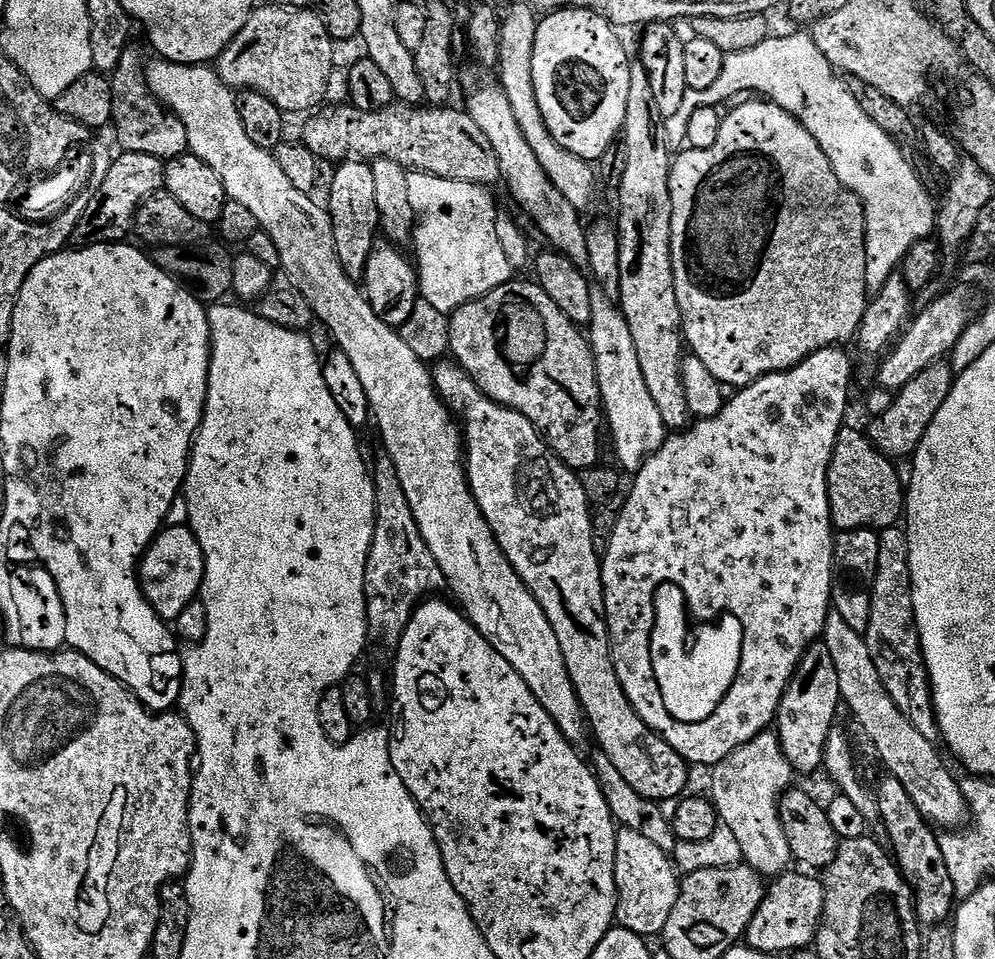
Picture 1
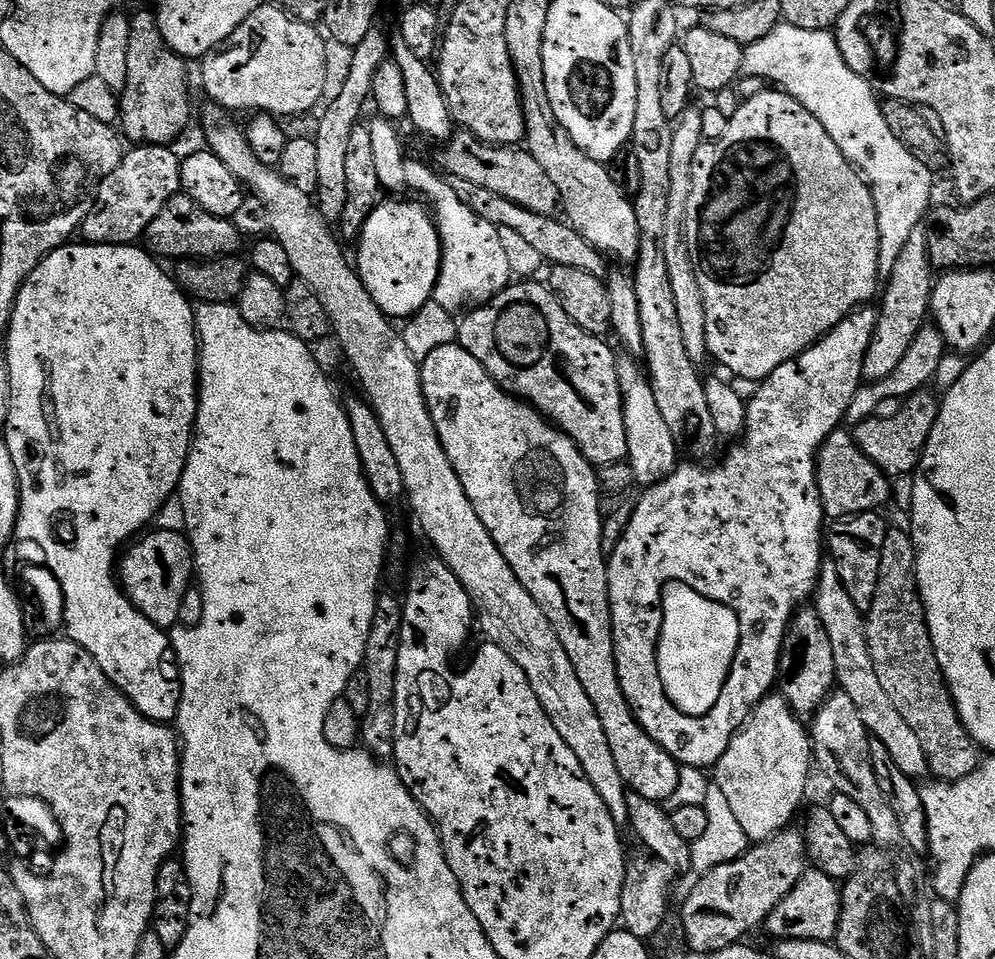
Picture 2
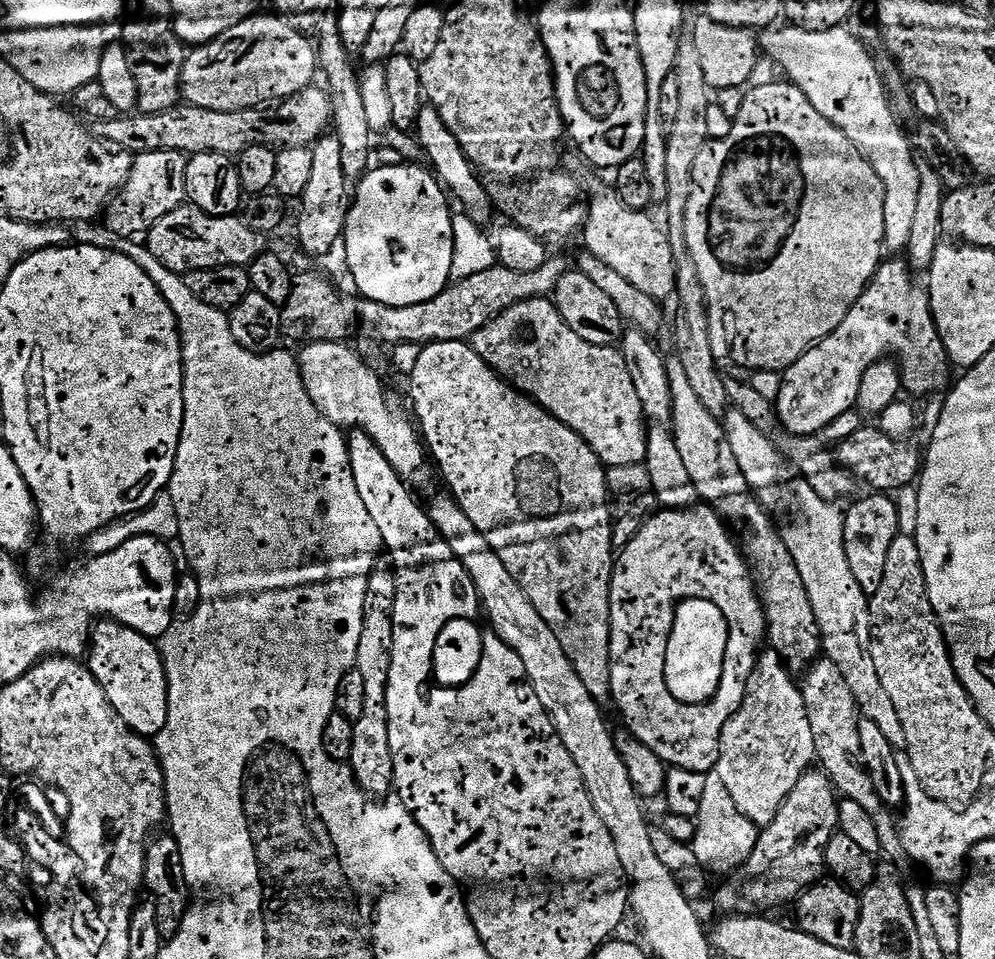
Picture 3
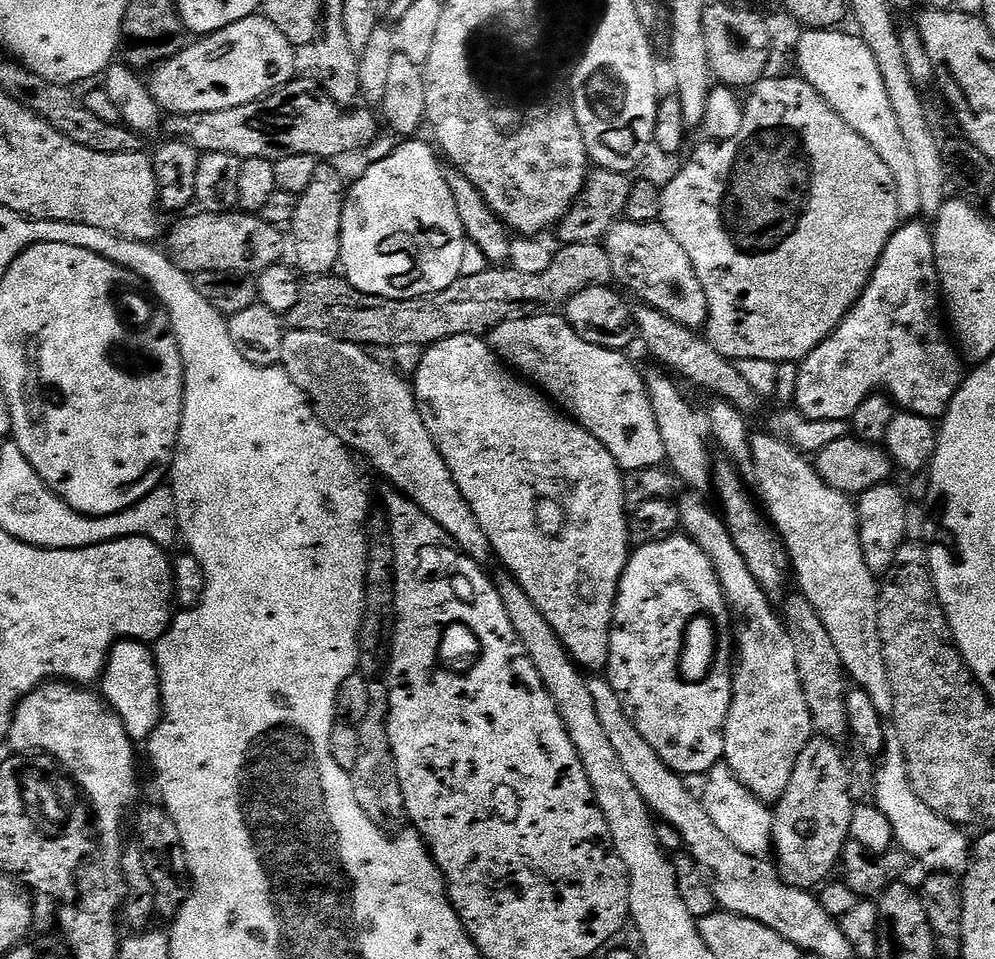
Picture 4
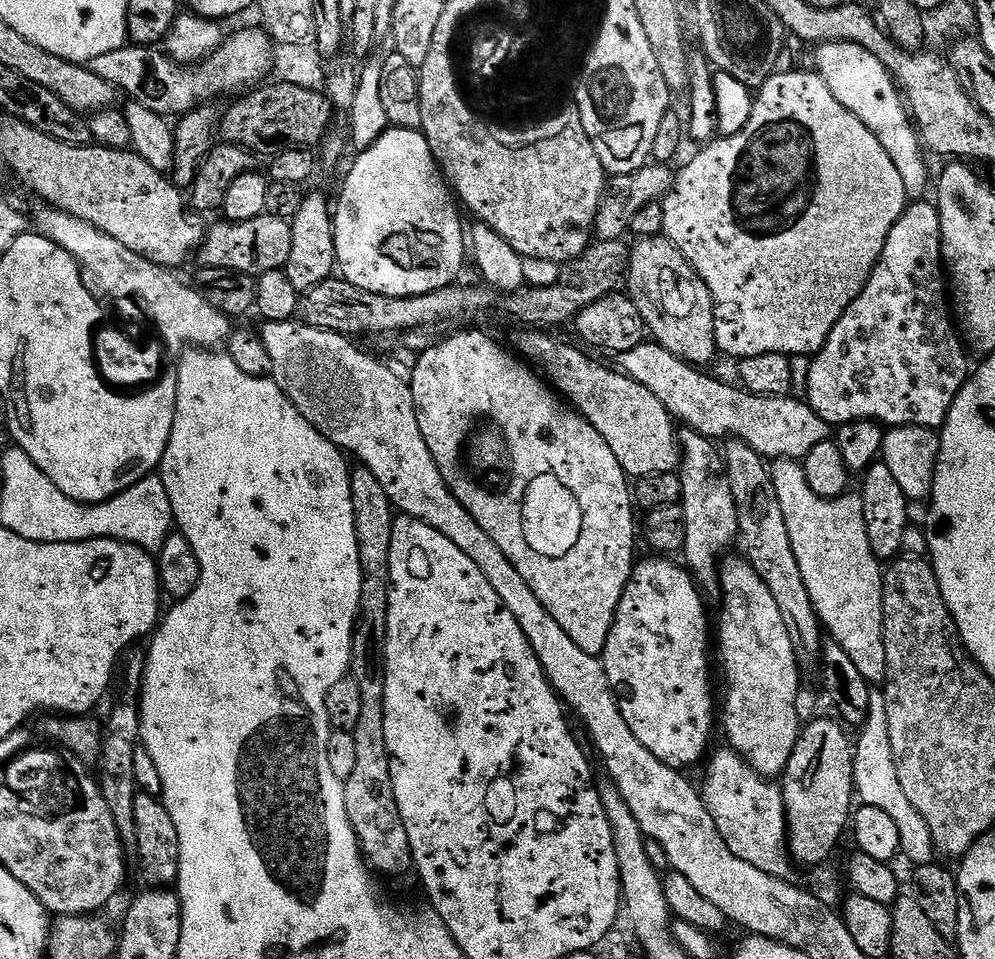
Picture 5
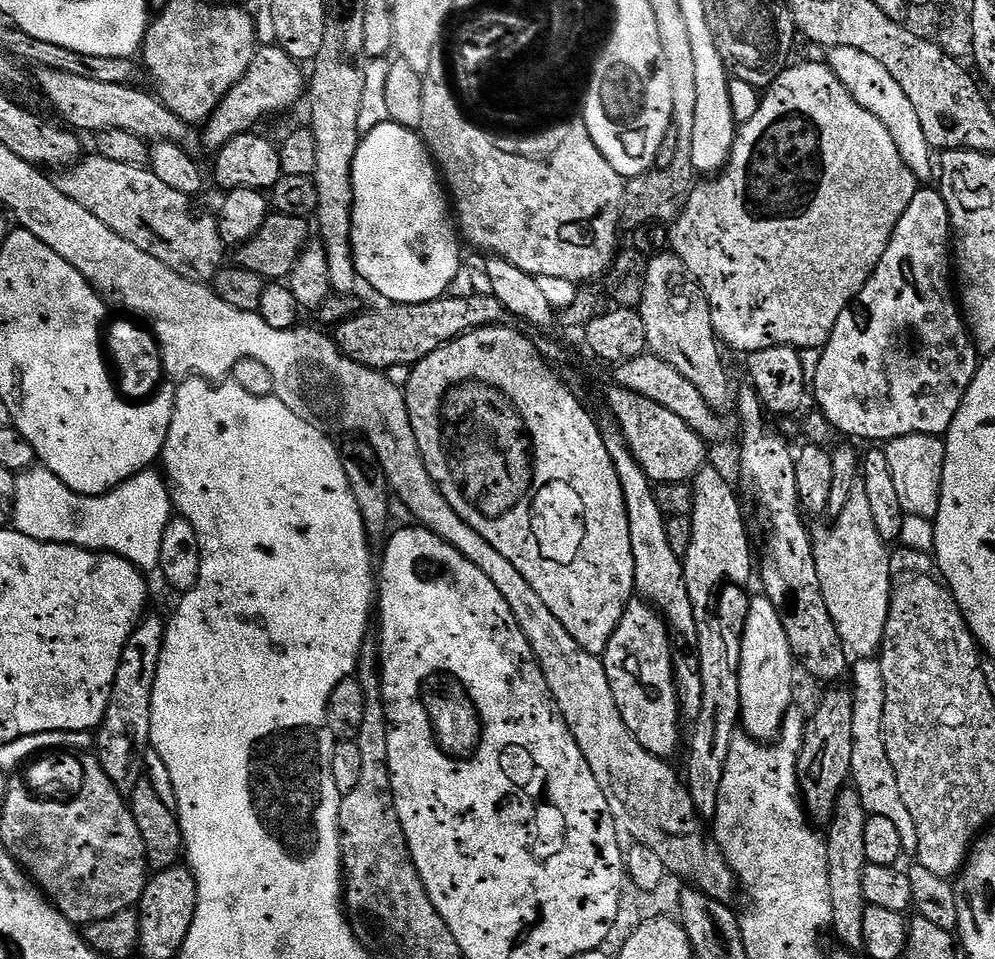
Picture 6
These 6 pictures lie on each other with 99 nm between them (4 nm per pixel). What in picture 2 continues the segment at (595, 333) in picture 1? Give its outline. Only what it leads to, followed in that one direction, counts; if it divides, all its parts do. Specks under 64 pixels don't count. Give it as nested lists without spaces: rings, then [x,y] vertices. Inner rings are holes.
[[[624,354],[617,359],[616,369],[620,393],[624,396],[624,422],[626,424],[626,446],[628,447],[626,462],[634,470],[637,484],[651,486],[662,482],[678,467],[678,459],[676,460],[678,446],[662,418],[662,413],[658,411],[654,390],[641,365],[633,357]]]

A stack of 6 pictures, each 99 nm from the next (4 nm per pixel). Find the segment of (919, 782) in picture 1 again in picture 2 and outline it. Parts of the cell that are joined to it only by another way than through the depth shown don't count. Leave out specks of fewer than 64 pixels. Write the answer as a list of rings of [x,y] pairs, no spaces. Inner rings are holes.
[[[831,566],[825,567],[820,573],[820,581],[816,583],[814,593],[814,607],[820,615],[826,634],[830,634],[830,647],[834,649],[834,670],[839,691],[850,694],[850,699],[854,701],[869,737],[886,746],[890,758],[894,758],[902,774],[913,778],[927,777],[928,763],[922,744],[918,742],[918,738],[914,738],[914,730],[906,726],[902,714],[894,710],[886,690],[882,690],[882,682],[878,682],[878,674],[874,674],[874,662],[870,658],[868,639],[864,633],[865,617],[856,609],[854,602],[850,602],[850,596],[842,586],[836,569]]]

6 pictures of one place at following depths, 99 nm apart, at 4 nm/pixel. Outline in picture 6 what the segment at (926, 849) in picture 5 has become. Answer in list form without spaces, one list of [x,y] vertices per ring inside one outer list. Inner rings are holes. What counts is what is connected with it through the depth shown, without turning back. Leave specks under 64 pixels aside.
[[[864,658],[859,661],[860,669],[855,669],[854,680],[856,676],[856,688],[854,687],[854,696],[858,701],[856,704],[856,726],[857,729],[864,730],[864,728],[872,728],[872,741],[869,742],[868,748],[872,751],[872,800],[870,796],[870,804],[874,809],[875,815],[885,816],[890,818],[894,822],[894,826],[898,826],[898,830],[904,833],[905,837],[912,838],[916,835],[916,827],[914,826],[914,818],[910,818],[910,810],[906,810],[906,802],[902,802],[902,794],[898,794],[898,778],[894,774],[894,766],[890,766],[890,758],[886,754],[886,742],[884,741],[884,711],[886,710],[886,690],[884,689],[884,683],[882,682],[882,666],[880,665],[879,659],[876,658]]]

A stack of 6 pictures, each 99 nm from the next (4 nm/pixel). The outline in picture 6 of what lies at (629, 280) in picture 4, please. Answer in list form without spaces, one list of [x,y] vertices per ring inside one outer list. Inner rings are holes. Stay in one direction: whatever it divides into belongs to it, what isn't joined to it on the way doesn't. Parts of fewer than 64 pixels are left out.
[[[671,251],[648,260],[638,311],[646,326],[647,351],[662,358],[662,362],[670,362],[682,378],[698,386],[702,398],[710,402],[713,410],[723,413],[724,407],[733,403],[734,392],[728,389],[728,368],[720,357],[722,344],[712,325],[712,307],[700,285],[688,273],[687,266]]]

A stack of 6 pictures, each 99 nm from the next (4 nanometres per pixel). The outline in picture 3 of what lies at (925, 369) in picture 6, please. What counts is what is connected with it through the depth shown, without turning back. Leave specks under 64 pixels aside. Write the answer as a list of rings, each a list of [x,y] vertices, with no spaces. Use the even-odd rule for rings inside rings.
[[[888,259],[881,263],[858,302],[854,302],[850,314],[842,318],[842,326],[802,354],[798,362],[783,369],[784,385],[774,396],[774,403],[776,416],[787,432],[814,436],[823,433],[838,414],[853,411],[862,374],[875,360],[893,354],[900,365],[903,391],[907,395],[909,392],[909,397],[927,398],[944,388],[950,361],[932,317],[927,287],[916,285],[917,277],[907,259]]]

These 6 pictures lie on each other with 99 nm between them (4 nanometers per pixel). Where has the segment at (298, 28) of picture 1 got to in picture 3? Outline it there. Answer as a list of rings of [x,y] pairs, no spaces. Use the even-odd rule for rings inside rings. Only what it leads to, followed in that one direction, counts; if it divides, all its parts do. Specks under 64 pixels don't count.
[[[253,14],[248,19],[238,22],[230,30],[226,30],[218,38],[214,38],[209,44],[201,44],[193,47],[191,51],[185,55],[184,69],[182,70],[182,82],[180,83],[180,90],[183,99],[187,103],[205,108],[206,110],[246,110],[247,108],[259,108],[267,105],[269,102],[278,100],[285,100],[288,96],[298,94],[303,88],[313,87],[315,78],[318,76],[318,61],[316,58],[316,45],[311,39],[307,40],[298,29],[295,28],[295,23],[289,22],[287,19],[281,18],[279,15],[271,14],[272,16],[260,16],[261,14]]]

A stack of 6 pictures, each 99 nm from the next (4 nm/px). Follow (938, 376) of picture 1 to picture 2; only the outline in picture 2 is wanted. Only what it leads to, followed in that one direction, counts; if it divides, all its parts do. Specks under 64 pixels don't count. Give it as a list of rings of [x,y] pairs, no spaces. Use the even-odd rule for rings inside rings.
[[[935,391],[915,392],[913,396],[904,399],[894,418],[873,418],[855,425],[856,444],[862,454],[880,468],[885,476],[895,478],[898,475],[913,474],[920,466],[920,455],[930,438],[930,430],[934,430],[940,406],[941,401]]]

